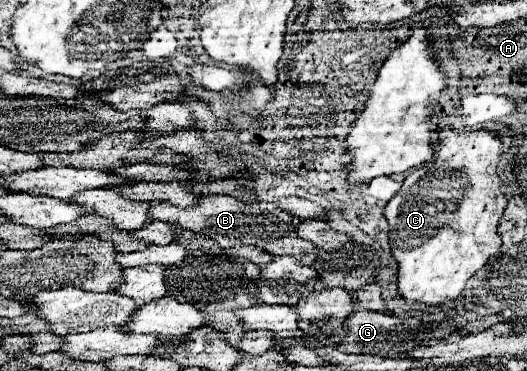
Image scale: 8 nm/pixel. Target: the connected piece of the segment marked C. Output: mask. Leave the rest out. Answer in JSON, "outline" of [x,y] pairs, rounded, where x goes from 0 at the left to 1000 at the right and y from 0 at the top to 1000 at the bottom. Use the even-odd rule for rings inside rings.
{"outline":[[[841,350],[837,361],[837,394],[833,404],[825,404],[822,415],[822,437],[791,447],[787,458],[780,458],[761,501],[761,512],[738,539],[738,550],[731,555],[727,582],[738,598],[738,663],[742,663],[742,685],[753,701],[753,792],[772,814],[772,819],[806,819],[806,825],[837,825],[837,814],[844,809],[863,809],[879,792],[886,760],[909,739],[913,744],[913,722],[924,722],[924,712],[951,679],[951,690],[958,690],[954,668],[951,668],[951,636],[943,625],[947,593],[954,582],[954,566],[962,555],[962,534],[951,523],[951,485],[943,469],[943,442],[951,431],[951,377],[943,367],[932,367],[928,356],[894,356],[894,350],[879,350],[879,356],[856,356],[856,350]]]}

